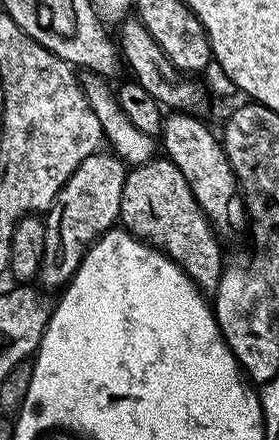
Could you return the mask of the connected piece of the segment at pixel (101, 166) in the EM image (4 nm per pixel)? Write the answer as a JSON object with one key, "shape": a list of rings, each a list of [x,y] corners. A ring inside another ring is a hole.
{"shape":[[[98,151],[87,157],[70,175],[69,181],[62,186],[54,199],[54,205],[46,212],[43,219],[46,225],[45,253],[42,255],[41,269],[36,275],[36,280],[38,284],[40,282],[45,287],[44,290],[64,288],[82,263],[86,254],[86,246],[95,242],[100,235],[110,230],[118,222],[121,190],[124,188],[124,177],[127,176],[127,172],[126,163],[117,155]]]}

